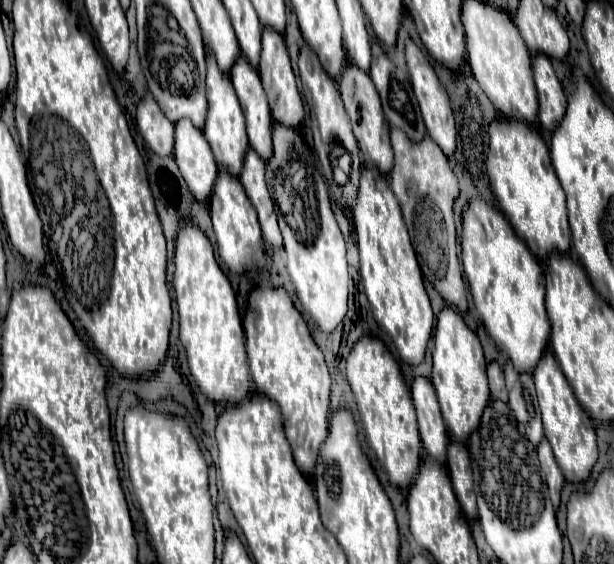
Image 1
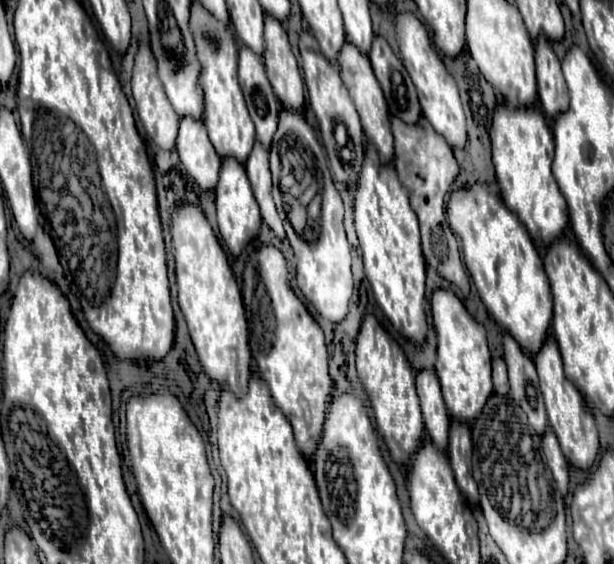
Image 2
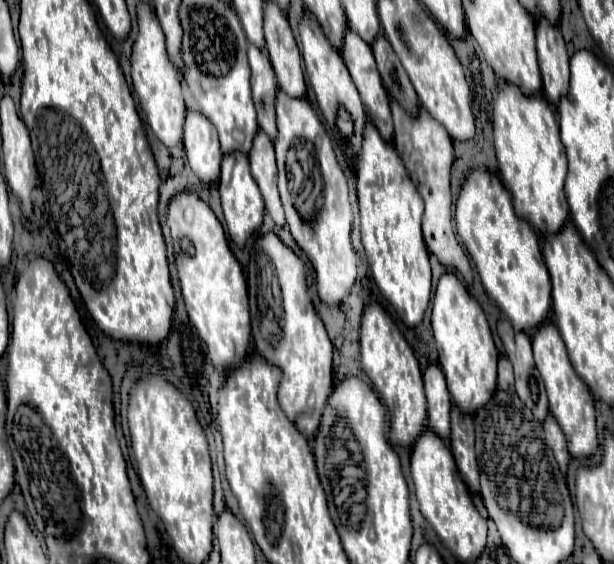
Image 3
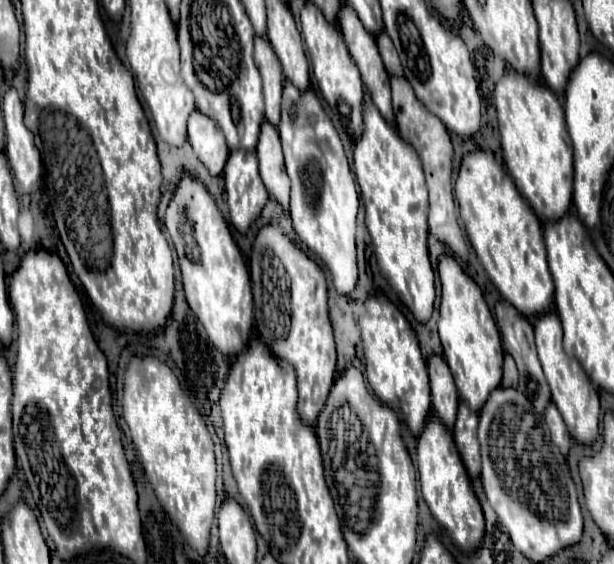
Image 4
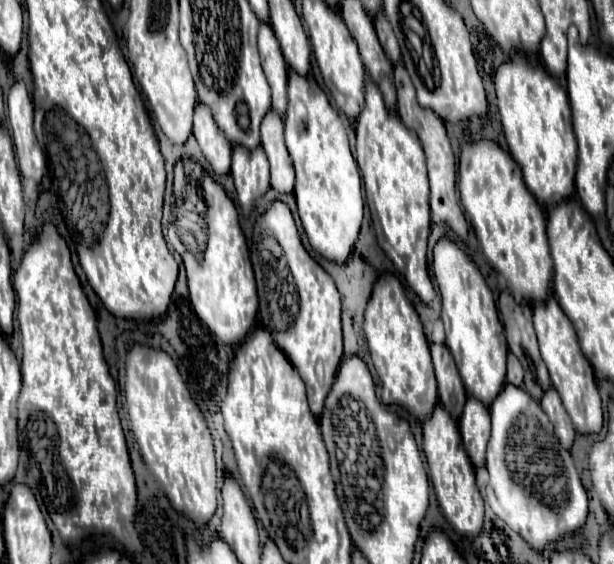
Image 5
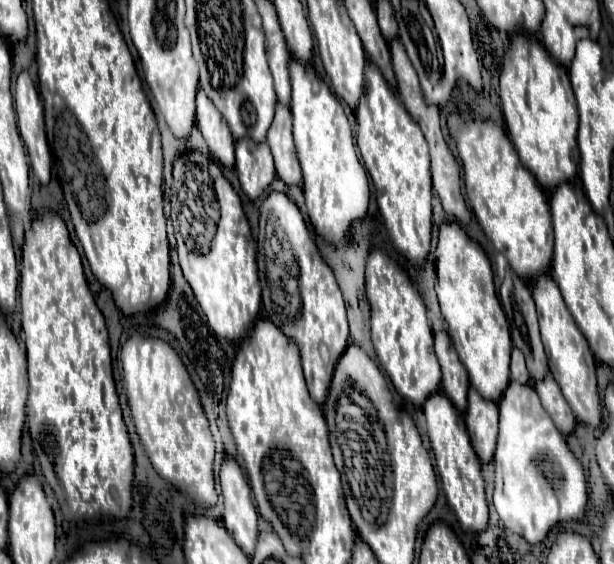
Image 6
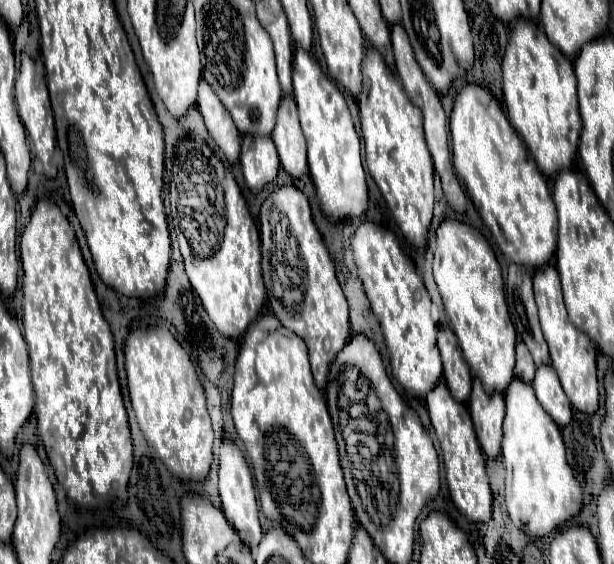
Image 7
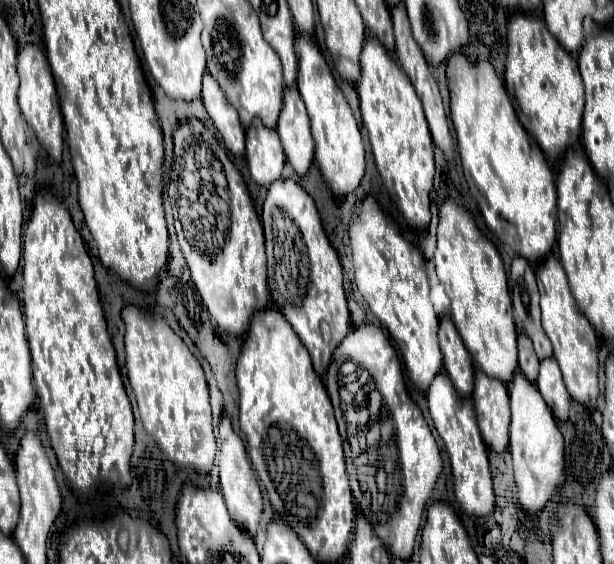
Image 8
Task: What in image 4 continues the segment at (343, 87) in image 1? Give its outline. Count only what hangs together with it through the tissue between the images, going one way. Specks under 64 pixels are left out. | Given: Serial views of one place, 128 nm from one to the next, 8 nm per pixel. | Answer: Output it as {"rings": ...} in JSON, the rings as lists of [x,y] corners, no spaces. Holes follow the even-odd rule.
{"rings":[[[344,6],[344,8],[340,10],[338,24],[340,24],[342,36],[344,36],[344,40],[346,40],[346,46],[348,46],[350,54],[352,54],[352,58],[354,58],[358,70],[360,70],[362,82],[364,82],[364,86],[368,88],[368,92],[370,92],[370,96],[372,96],[376,108],[380,110],[382,118],[384,118],[388,124],[394,124],[392,92],[390,92],[390,76],[388,76],[388,72],[386,72],[386,68],[384,68],[384,62],[382,62],[382,58],[380,58],[380,52],[378,52],[378,46],[376,46],[374,36],[372,36],[370,32],[366,32],[364,24],[358,20],[358,14],[356,14],[354,8],[350,8],[350,6]]]}

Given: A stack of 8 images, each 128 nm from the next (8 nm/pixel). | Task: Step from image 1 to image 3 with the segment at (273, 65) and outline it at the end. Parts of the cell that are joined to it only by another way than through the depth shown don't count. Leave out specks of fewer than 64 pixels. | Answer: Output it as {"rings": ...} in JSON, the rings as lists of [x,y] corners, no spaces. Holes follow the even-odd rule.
{"rings":[[[264,2],[264,34],[266,50],[274,66],[278,86],[288,96],[302,98],[306,94],[302,54],[298,50],[286,14],[274,2]]]}

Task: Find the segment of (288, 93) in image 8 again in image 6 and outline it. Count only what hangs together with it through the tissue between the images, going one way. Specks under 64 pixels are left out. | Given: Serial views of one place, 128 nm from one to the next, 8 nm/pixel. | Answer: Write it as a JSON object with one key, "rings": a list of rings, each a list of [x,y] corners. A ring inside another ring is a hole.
{"rings":[[[280,102],[276,104],[276,116],[270,126],[266,142],[274,154],[278,178],[282,178],[288,186],[300,184],[302,182],[302,168],[298,162],[294,138],[292,138],[292,112],[288,106],[284,106]]]}

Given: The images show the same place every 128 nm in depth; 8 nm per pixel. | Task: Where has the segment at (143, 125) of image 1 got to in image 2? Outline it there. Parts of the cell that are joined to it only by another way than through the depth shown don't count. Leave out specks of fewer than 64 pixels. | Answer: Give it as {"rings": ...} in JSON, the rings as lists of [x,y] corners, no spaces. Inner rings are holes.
{"rings":[[[140,40],[140,48],[134,60],[134,72],[132,72],[132,95],[136,100],[136,108],[138,108],[138,116],[146,128],[146,134],[150,136],[150,140],[160,146],[162,150],[172,150],[176,146],[176,136],[178,136],[178,124],[180,124],[180,116],[174,112],[164,86],[158,78],[158,62],[152,54],[150,42],[148,40]]]}

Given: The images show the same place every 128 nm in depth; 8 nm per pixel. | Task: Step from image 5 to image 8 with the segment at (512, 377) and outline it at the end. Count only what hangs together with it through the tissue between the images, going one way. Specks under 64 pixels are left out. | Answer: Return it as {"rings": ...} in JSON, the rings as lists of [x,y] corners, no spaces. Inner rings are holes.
{"rings":[[[520,332],[518,334],[518,364],[520,364],[520,370],[522,374],[534,382],[536,376],[538,376],[538,366],[540,366],[540,360],[532,348],[532,340],[526,336],[526,332]]]}

